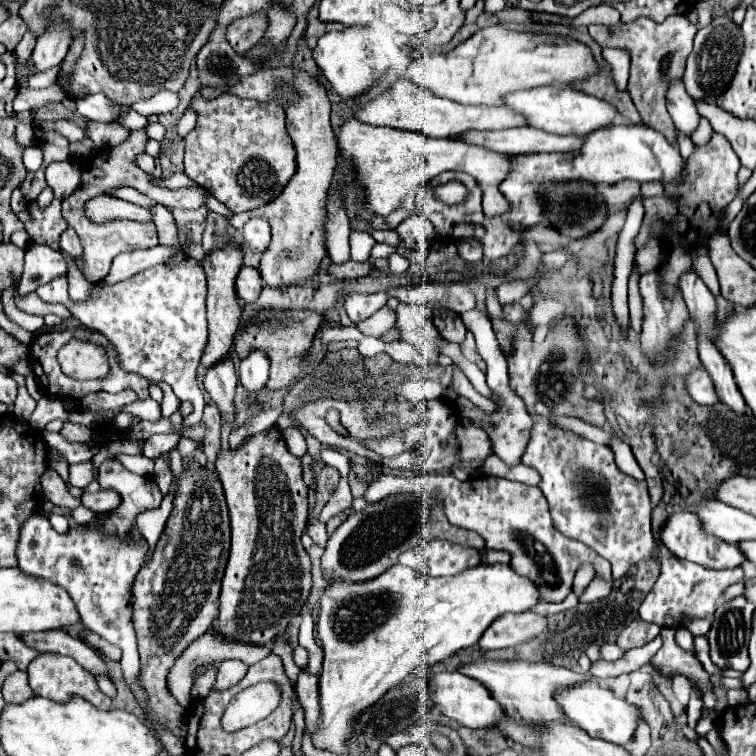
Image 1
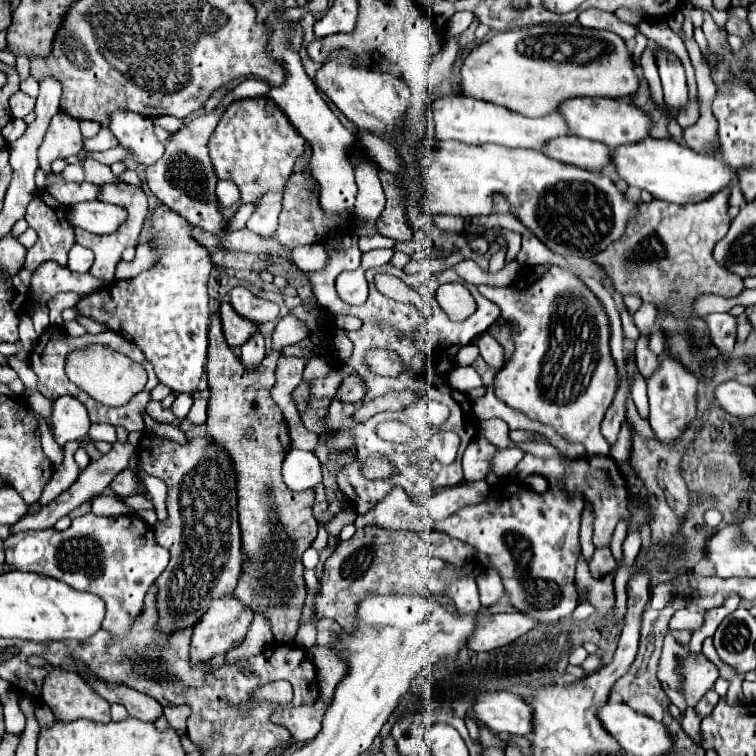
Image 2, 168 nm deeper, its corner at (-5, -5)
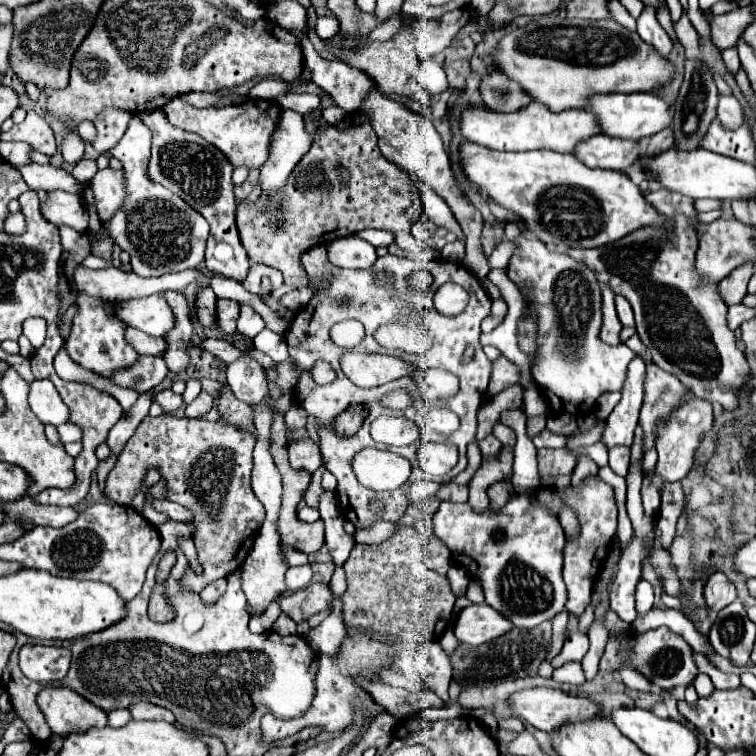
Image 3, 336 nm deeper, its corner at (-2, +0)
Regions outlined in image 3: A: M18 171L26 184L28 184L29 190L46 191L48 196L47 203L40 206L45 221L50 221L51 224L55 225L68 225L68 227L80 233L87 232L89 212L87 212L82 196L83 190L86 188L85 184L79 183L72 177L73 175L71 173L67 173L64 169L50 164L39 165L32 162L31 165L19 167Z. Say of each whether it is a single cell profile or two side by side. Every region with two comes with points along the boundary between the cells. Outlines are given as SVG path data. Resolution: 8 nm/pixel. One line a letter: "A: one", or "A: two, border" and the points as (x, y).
A: two, border (47, 193), (54, 189), (60, 189), (65, 192), (81, 195)

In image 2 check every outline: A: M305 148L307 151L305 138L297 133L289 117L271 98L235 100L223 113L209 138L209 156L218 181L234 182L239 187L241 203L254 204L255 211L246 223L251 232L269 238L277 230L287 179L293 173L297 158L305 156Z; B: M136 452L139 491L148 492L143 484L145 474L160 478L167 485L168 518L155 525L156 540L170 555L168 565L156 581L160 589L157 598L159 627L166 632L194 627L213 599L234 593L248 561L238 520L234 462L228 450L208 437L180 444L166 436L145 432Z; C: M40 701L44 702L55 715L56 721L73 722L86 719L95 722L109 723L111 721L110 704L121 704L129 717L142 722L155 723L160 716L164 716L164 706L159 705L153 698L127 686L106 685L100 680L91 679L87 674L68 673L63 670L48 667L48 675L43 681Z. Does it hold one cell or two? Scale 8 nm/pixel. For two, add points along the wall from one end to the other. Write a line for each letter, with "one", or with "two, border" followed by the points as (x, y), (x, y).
A: two, border (283, 191), (266, 191), (258, 198), (254, 205)
B: one
C: two, border (82, 674), (81, 676), (110, 703)

